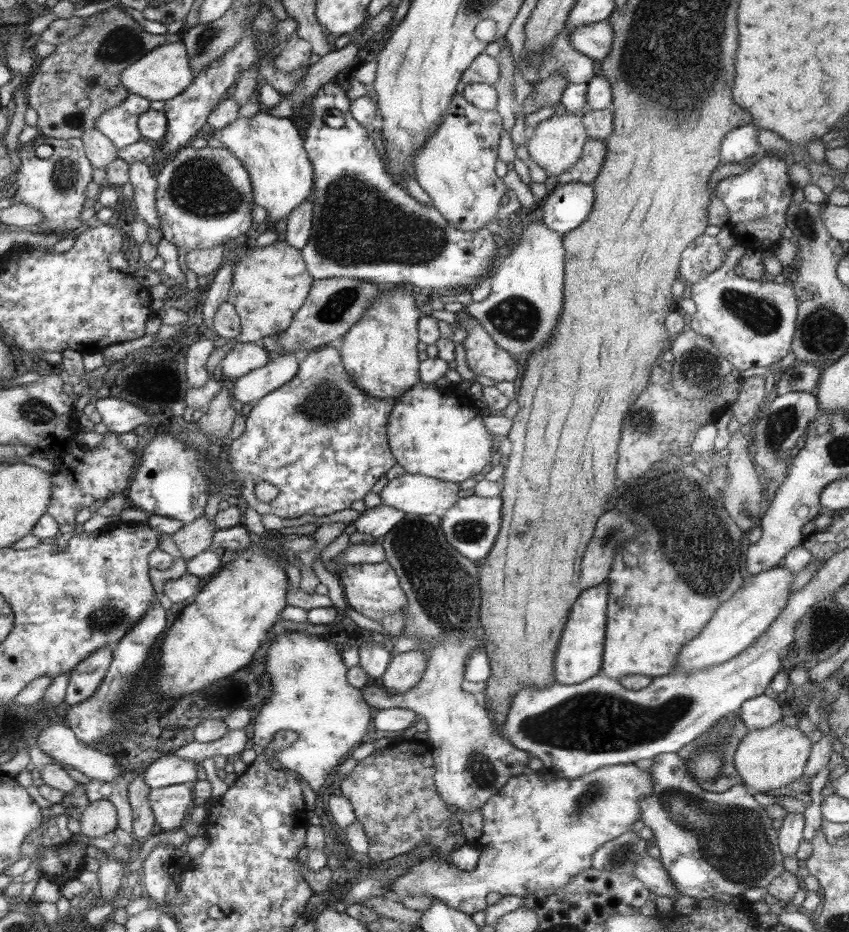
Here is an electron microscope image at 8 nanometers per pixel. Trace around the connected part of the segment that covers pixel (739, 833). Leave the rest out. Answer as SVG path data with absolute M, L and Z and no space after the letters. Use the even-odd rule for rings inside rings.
M678 753L658 754L654 765L648 769L653 778L653 793L641 798L642 820L651 828L660 849L660 862L668 871L678 889L678 894L695 899L714 898L718 894L742 896L748 888L764 888L783 871L783 854L778 846L778 831L764 806L756 801L743 784L733 785L725 792L702 789L686 770Z

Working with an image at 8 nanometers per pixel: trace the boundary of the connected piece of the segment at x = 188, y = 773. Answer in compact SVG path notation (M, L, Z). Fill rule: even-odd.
M170 754L152 762L142 775L144 782L152 789L175 784L192 784L198 780L196 773L195 763Z

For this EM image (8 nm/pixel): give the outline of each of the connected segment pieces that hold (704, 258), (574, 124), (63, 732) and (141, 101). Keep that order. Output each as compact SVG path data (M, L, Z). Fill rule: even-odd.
M702 234L683 250L679 274L683 280L696 284L718 270L727 257L727 248L718 243L716 236Z
M558 112L541 121L531 129L527 140L527 149L532 162L542 166L547 176L559 177L565 170L575 165L583 154L583 146L590 136L584 126L582 116Z
M64 723L47 725L36 737L36 743L53 759L70 764L90 779L108 782L126 773L113 756L80 742L75 732Z
M130 92L126 100L107 110L98 120L98 129L107 136L117 149L126 148L143 140L138 132L139 118L150 110L151 99Z

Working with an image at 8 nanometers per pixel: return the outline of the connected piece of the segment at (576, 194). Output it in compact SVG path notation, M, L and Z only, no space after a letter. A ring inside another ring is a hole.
M583 182L558 184L542 203L542 219L561 235L579 229L591 216L595 204L595 187Z

